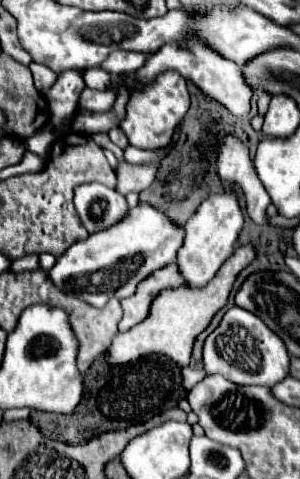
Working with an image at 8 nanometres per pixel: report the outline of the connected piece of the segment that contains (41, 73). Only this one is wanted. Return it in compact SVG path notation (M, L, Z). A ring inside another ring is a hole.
M31 62L31 64L29 64L29 68L31 68L31 72L33 72L35 88L37 88L39 92L45 92L47 88L51 88L51 84L55 84L57 74L55 74L55 72L51 72L47 66L37 64L37 62Z

